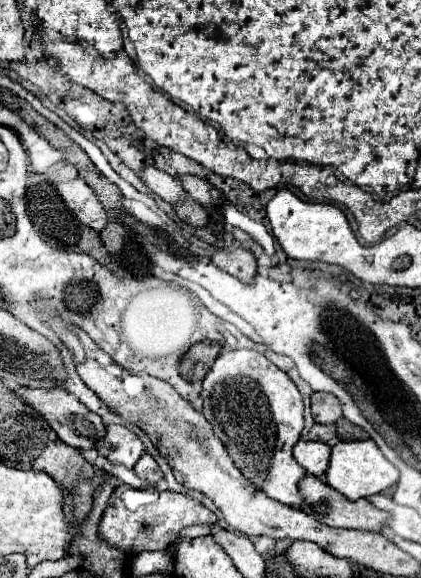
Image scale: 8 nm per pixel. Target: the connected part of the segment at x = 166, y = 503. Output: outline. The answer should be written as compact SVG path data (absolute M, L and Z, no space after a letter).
M124 484L114 488L110 504L106 506L102 520L98 524L98 536L108 542L110 546L120 548L126 556L136 556L142 550L166 550L174 544L180 532L194 524L214 524L216 516L208 508L204 508L198 500L188 498L176 492L156 492L152 494L154 500L148 504L140 504L136 510L128 510L122 492L126 490Z

